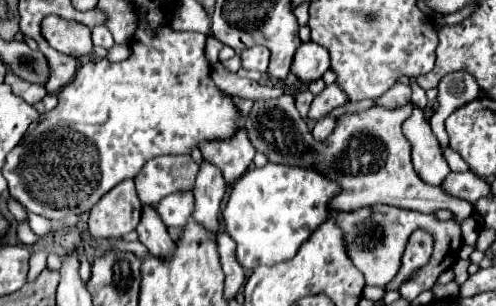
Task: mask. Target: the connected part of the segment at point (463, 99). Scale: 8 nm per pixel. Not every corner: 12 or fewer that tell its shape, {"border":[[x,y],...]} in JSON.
{"border":[[466,71],[439,81],[438,108],[429,125],[441,147],[449,145],[443,121],[477,97],[479,86]]}

